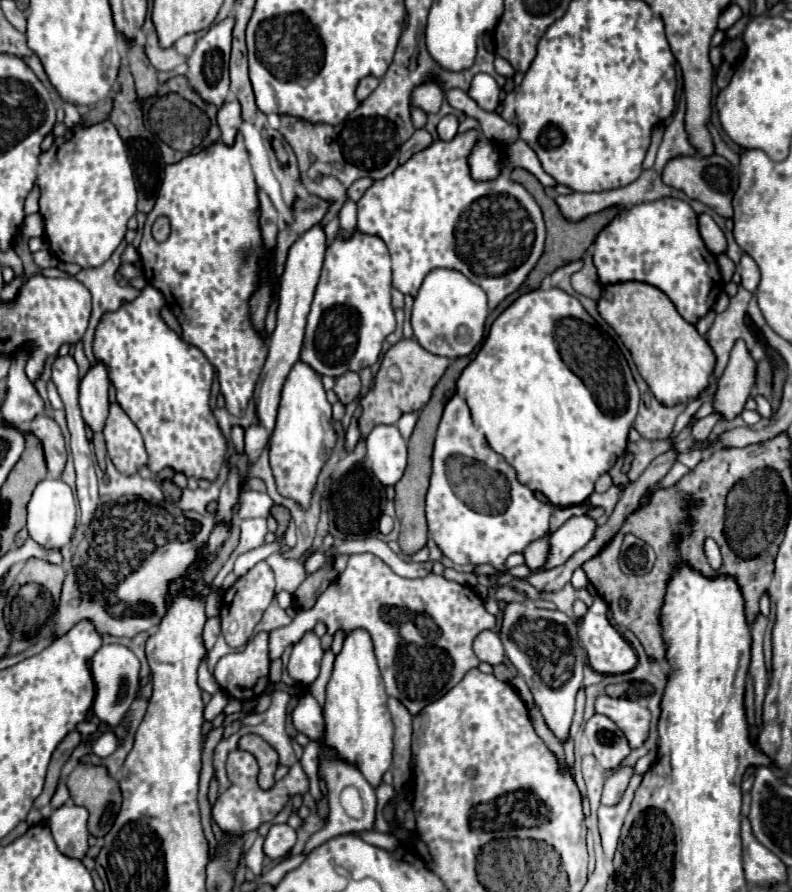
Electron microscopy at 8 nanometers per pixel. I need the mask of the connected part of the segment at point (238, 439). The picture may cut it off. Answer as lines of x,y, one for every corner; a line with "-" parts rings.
234,425
232,431
230,431
230,441
232,441
232,445
234,445
234,451
236,451
238,455
242,455
242,453
244,453
244,427

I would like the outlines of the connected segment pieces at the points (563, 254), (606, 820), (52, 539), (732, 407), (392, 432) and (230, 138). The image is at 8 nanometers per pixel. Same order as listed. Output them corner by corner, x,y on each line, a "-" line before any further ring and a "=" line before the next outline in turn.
516,167
516,169
512,171
510,179
516,181
516,183
520,183
520,185
524,185
524,189
528,189
528,193
532,193
532,197
536,199
536,203
538,203
540,209
542,209
544,223
546,223
546,249
544,249
540,261
536,263
536,267
532,269
532,273
528,275
528,279
526,279
526,283
524,283
524,289
538,289
540,283
542,283
542,279
544,279
546,275
550,275
552,271
556,271
558,267
562,267
562,265
566,265
566,263
570,263
570,261
582,259
582,255
586,253
586,249
594,243
596,235
598,235
598,233
616,217
616,213
620,211
618,207
610,207
610,209
604,209
604,211
600,211
600,213
594,213
594,215
590,215
590,217
586,217
586,219
582,219
582,221
578,221
578,223
572,223
572,221
566,221
566,219
560,215
558,205
554,203
554,199
550,199
550,197
544,193
544,187
540,185
540,181
538,181
534,175
530,175
526,169
=
634,775
634,777
631,777
628,787
624,791
622,799
620,799
620,803
616,803
612,807
600,805
600,809
598,809
602,849
604,849
604,853
606,853
608,859
614,857
614,851
616,851
616,845
618,845
618,839
620,839
622,823
624,823
634,798
634,791
640,785
640,781
642,781
642,777
640,775
=
46,477
44,481
40,481
36,485
32,499
28,503
28,533
30,533
30,537
44,547
62,549
72,539
74,527
76,527
76,501
74,501
74,493
72,493
70,485
64,483
62,479
=
736,341
728,367
718,379
718,391
714,395
714,409
726,419
734,419
742,413
746,399
752,395
756,383
756,361
752,359
746,343
=
376,425
366,437
366,459
382,485
396,485
406,469
406,441
396,425
=
228,101
218,109
218,125
222,131
220,139
226,145
234,143
234,137
240,129
240,123
242,123
242,117
240,117
240,103
238,101

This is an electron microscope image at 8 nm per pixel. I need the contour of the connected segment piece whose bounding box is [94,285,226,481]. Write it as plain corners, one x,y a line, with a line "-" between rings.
146,285
140,295
124,303
118,311
106,313
102,323
96,329
94,337
94,355
108,367
110,381
116,387
116,399
126,415
140,429
146,451
148,451
148,469
152,473
160,473
164,467
172,467
174,471
182,471
186,477
194,475
196,479
214,479
222,465
226,453
226,439
218,429
218,423
208,407
210,387
214,381
214,369
204,353
184,343
160,317
160,309
164,305
164,297
160,291

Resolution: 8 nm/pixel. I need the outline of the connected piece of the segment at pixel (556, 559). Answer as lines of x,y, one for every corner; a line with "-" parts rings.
588,515
568,519
558,531
550,535
548,557
544,567
538,571
548,571
558,565
564,565
578,549
582,549
592,539
594,529
596,529
596,521
590,519

